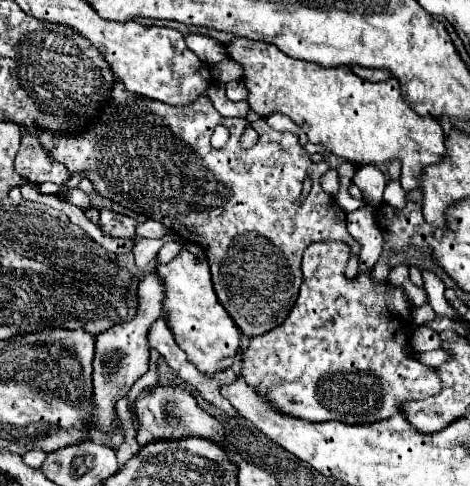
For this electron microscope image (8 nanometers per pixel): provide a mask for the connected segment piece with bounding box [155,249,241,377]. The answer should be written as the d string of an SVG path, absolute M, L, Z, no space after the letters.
M183 249L167 265L157 265L155 273L165 285L163 313L167 313L167 325L177 345L187 353L189 361L209 377L219 369L231 367L237 355L241 331L217 301L207 261L199 261L195 255Z

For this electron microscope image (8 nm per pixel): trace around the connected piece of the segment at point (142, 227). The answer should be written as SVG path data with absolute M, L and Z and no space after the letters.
M147 219L145 223L139 223L137 225L137 235L135 237L149 237L149 239L161 239L163 235L167 235L169 231L161 225L161 223L157 223L157 221L151 221L151 219Z

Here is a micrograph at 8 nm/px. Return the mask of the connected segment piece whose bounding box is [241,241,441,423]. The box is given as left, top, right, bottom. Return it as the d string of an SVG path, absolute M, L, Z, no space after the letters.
M327 241L327 243L311 243L305 253L303 253L303 265L301 265L301 271L303 271L303 283L301 283L301 291L299 291L299 297L297 297L297 303L295 307L291 309L289 317L285 323L281 323L277 329L261 335L261 337L253 337L251 339L251 345L249 349L243 353L243 369L241 369L241 375L245 377L245 381L249 385L255 385L255 389L265 397L269 399L277 409L281 409L283 413L289 413L293 417L299 417L299 419L305 419L305 421L313 421L313 423L319 423L319 421L343 421L343 423L373 423L373 421L381 421L381 419L387 419L391 417L393 413L399 411L399 403L401 401L411 401L411 399L427 399L431 397L433 393L437 395L441 391L441 379L437 375L435 369L431 367L425 367L421 365L419 361L415 361L409 353L409 337L407 337L407 331L409 331L409 325L411 325L411 303L409 299L405 297L405 293L399 289L399 287L391 287L391 285L379 285L371 279L371 275L357 275L355 279L345 279L343 277L343 269L345 269L345 263L349 259L349 247L345 243L339 243L339 241Z

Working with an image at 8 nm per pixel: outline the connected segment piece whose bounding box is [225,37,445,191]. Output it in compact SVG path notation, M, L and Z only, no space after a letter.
M235 37L225 47L227 47L227 55L243 67L241 81L245 83L249 91L247 103L257 115L269 117L273 113L281 113L281 115L291 117L305 131L311 143L325 145L333 155L343 157L351 161L353 165L367 165L367 163L385 165L391 159L399 159L403 165L401 187L405 191L417 189L421 167L441 161L441 155L445 153L445 135L443 135L441 125L433 117L417 115L403 101L399 93L399 81L395 77L381 81L381 83L371 83L371 81L357 77L345 65L321 67L317 63L291 59L285 53L281 53L275 45L265 45L261 41L251 41L251 39L241 39L241 37Z

